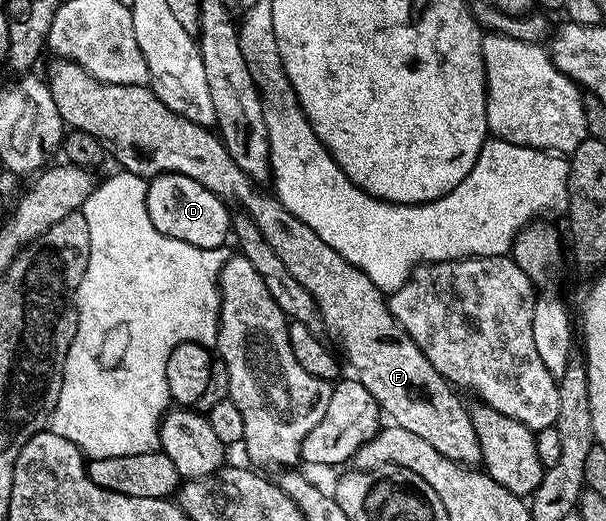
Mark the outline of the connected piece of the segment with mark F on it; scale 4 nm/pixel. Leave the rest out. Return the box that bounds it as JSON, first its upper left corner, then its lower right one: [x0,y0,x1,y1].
[48,59,544,499]

